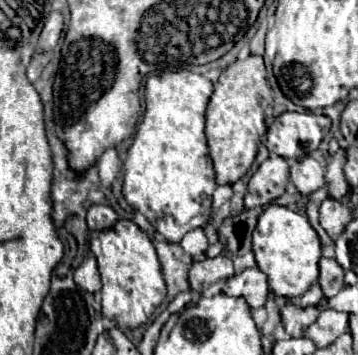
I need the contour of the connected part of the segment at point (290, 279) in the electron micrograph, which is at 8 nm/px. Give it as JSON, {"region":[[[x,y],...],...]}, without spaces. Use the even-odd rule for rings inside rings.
{"region":[[[269,205],[255,227],[253,251],[257,267],[267,275],[269,287],[277,297],[301,297],[319,277],[321,241],[309,219],[289,207]]]}

